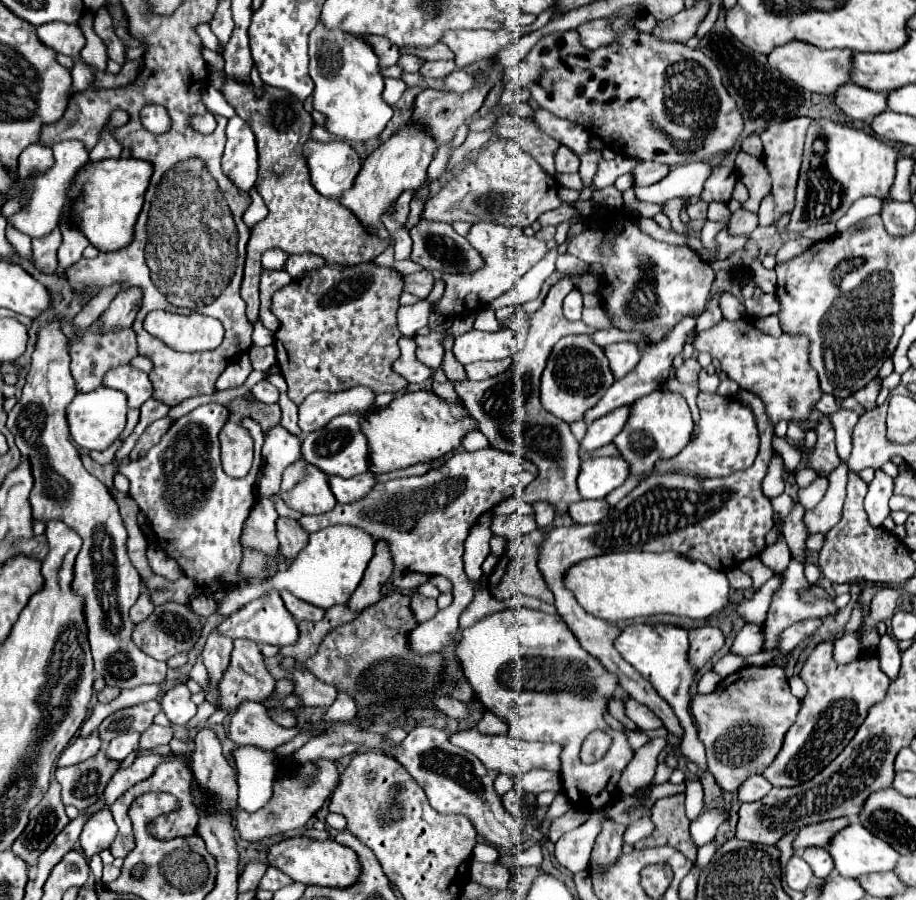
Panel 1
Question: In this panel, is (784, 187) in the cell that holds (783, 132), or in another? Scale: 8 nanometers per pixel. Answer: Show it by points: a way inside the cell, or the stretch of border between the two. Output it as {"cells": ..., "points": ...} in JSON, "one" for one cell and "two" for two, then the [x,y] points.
{"cells":"one","points":[[788,160]]}

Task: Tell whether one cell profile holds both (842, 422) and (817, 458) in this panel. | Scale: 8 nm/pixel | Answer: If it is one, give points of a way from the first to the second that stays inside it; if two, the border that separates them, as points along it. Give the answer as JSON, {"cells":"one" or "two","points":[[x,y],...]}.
{"cells":"two","points":[[827,417],[830,423],[833,425],[833,428],[836,432],[836,451],[838,452],[838,455],[842,458],[842,463]]}

